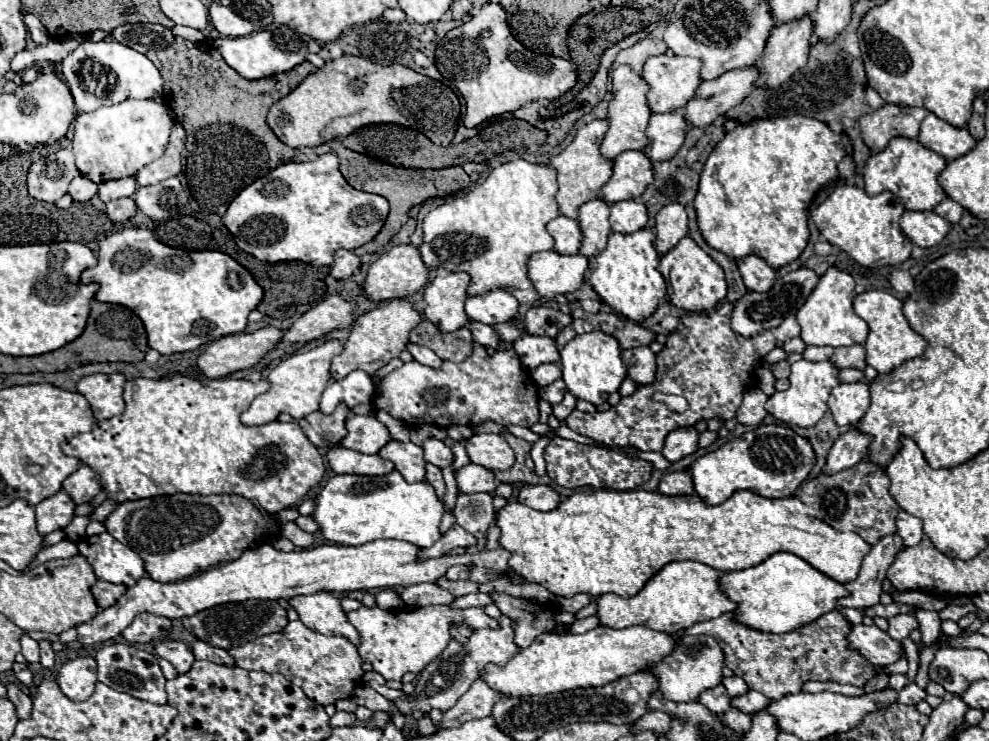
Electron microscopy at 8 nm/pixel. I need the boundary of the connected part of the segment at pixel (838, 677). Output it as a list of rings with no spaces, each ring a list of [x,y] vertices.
[[[832,610],[810,624],[804,624],[800,628],[800,634],[798,630],[782,636],[754,632],[752,628],[742,628],[742,624],[734,624],[734,620],[730,620],[730,614],[722,614],[720,618],[698,622],[686,632],[708,634],[720,642],[720,648],[724,650],[726,656],[726,666],[736,676],[744,678],[748,688],[752,688],[746,694],[732,698],[732,704],[736,708],[742,708],[742,712],[760,712],[770,704],[770,698],[780,700],[784,694],[800,692],[804,682],[808,680],[820,680],[820,682],[834,680],[840,684],[864,686],[870,678],[874,678],[876,666],[870,664],[858,650],[852,650],[848,646],[846,634],[850,634],[850,630],[852,624],[840,614],[840,610]]]

